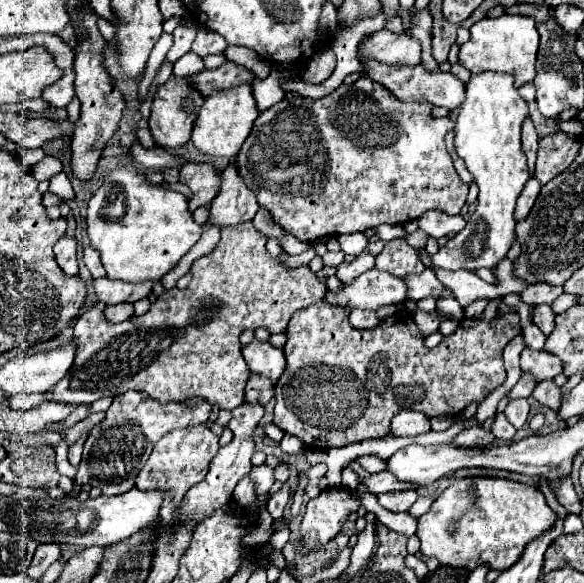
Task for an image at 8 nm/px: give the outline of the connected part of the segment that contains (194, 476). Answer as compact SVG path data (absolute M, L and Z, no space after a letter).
M205 424L171 430L153 446L153 452L145 462L145 466L141 468L135 486L139 490L169 490L169 500L165 498L165 506L161 506L161 522L169 526L177 524L179 520L177 508L181 506L187 490L203 480L203 476L209 470L209 462L213 460L217 450L219 450L219 436L215 436Z

